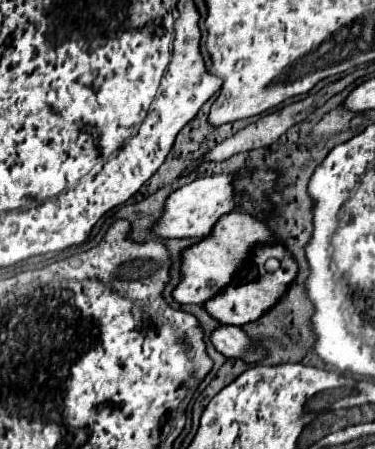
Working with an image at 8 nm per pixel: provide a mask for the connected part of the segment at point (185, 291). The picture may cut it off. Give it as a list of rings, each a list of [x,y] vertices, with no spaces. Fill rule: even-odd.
[[[224,214],[214,226],[214,230],[204,236],[200,242],[182,250],[182,264],[180,264],[180,282],[172,290],[172,298],[180,304],[198,304],[202,306],[210,300],[216,292],[220,292],[232,276],[236,276],[238,266],[248,258],[248,252],[258,244],[270,244],[272,234],[268,226],[260,220],[254,220],[246,214]]]

